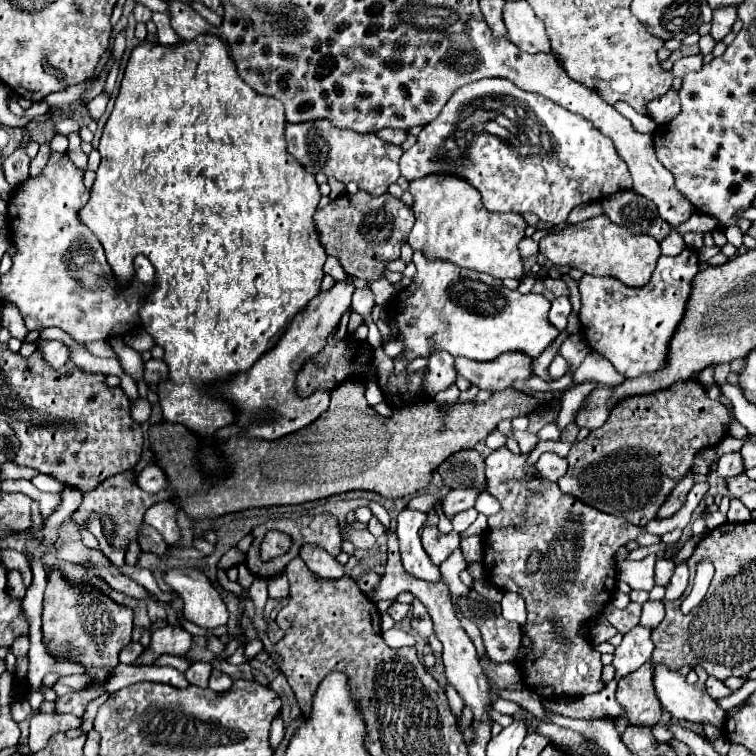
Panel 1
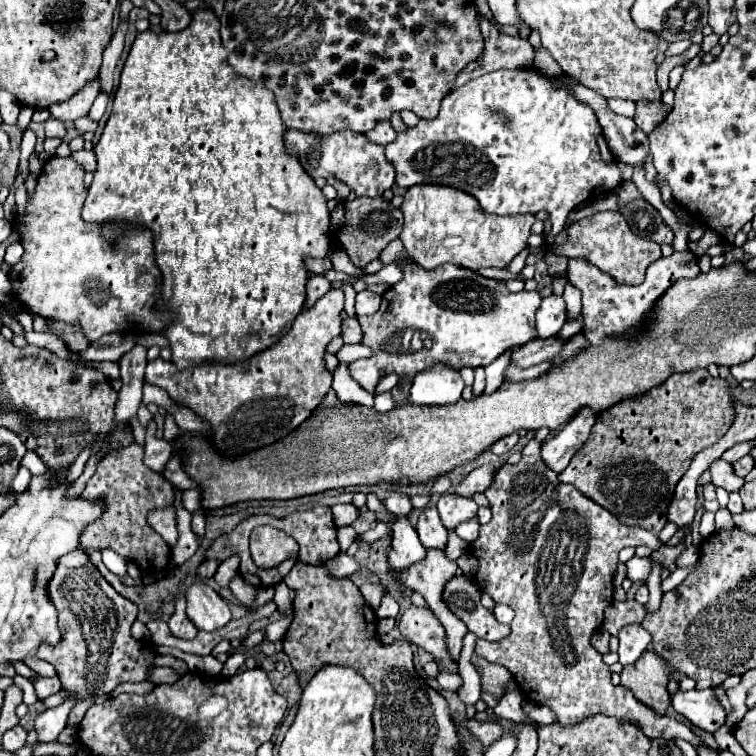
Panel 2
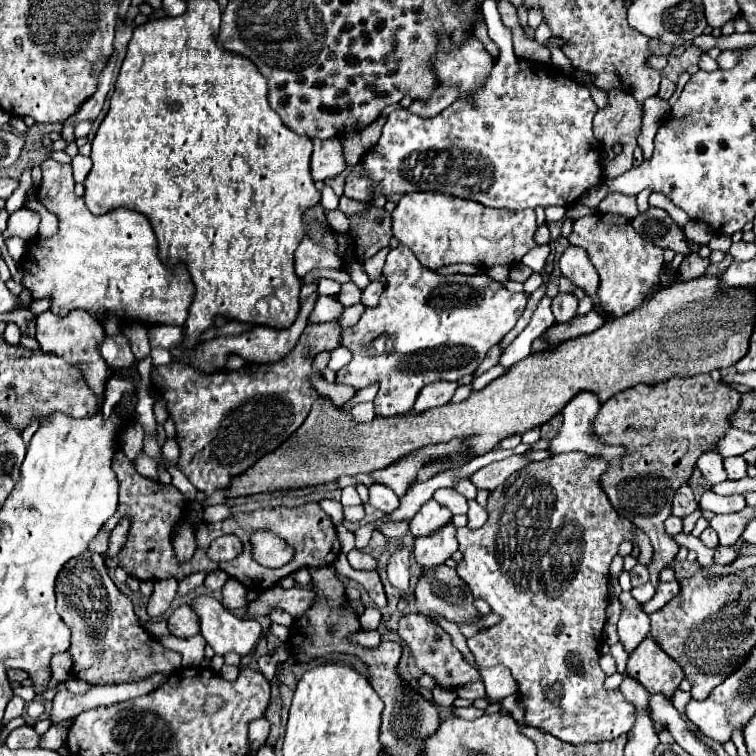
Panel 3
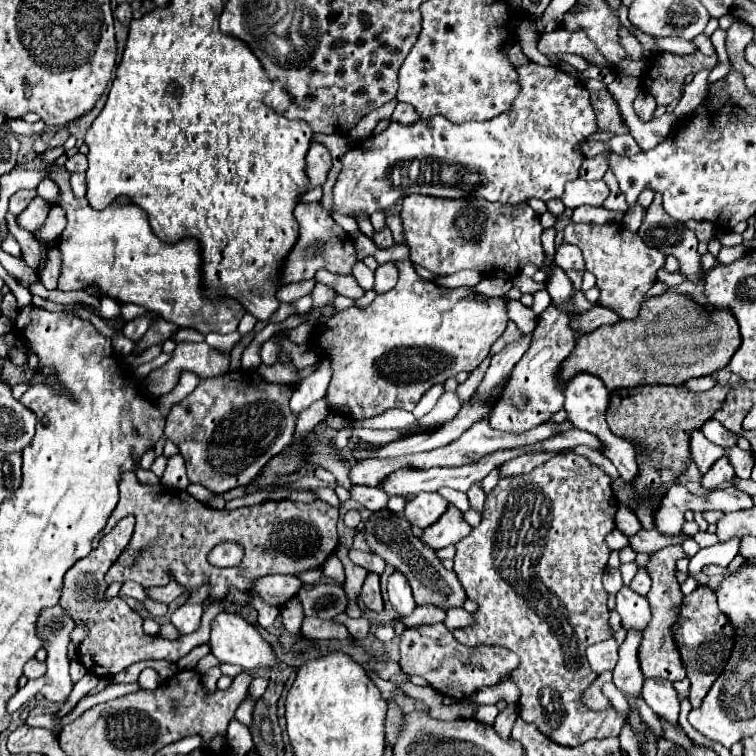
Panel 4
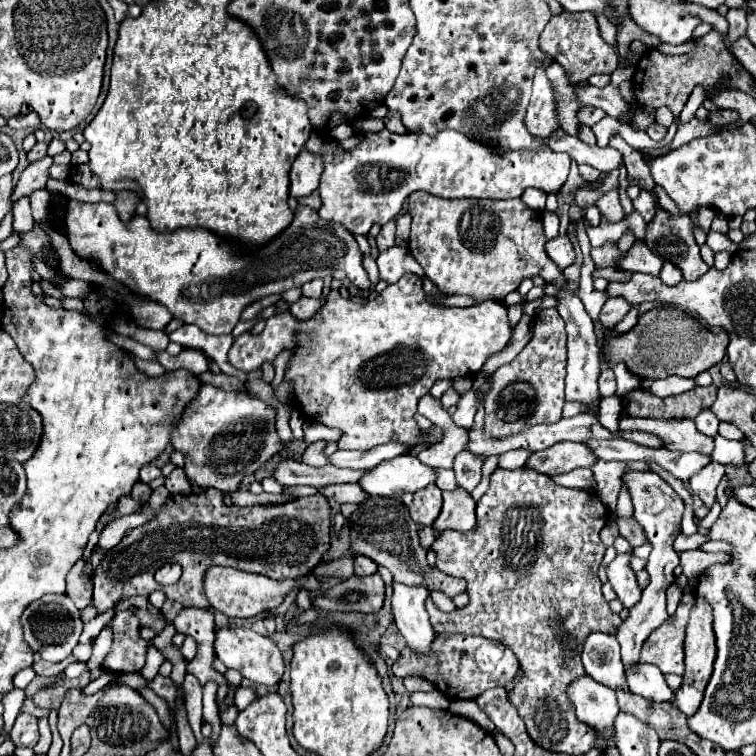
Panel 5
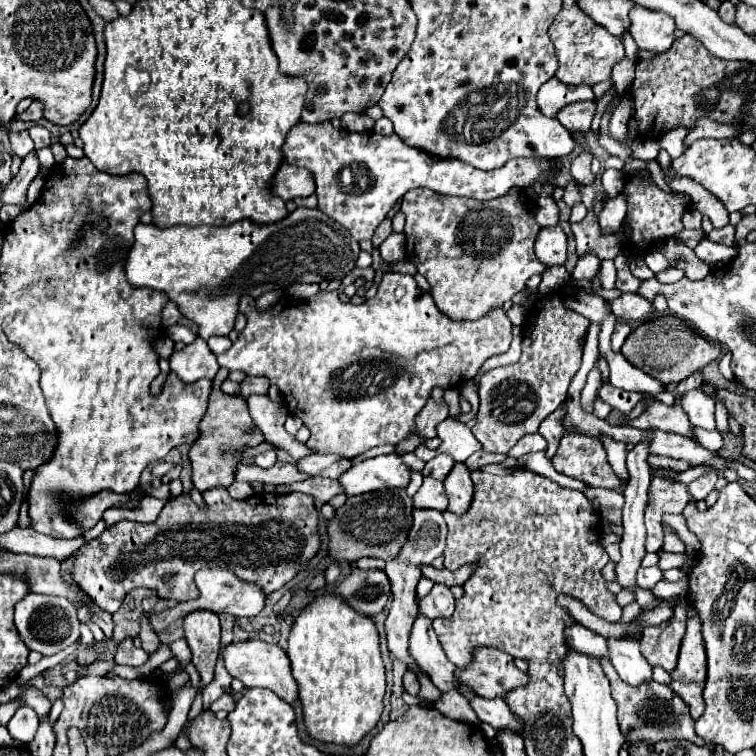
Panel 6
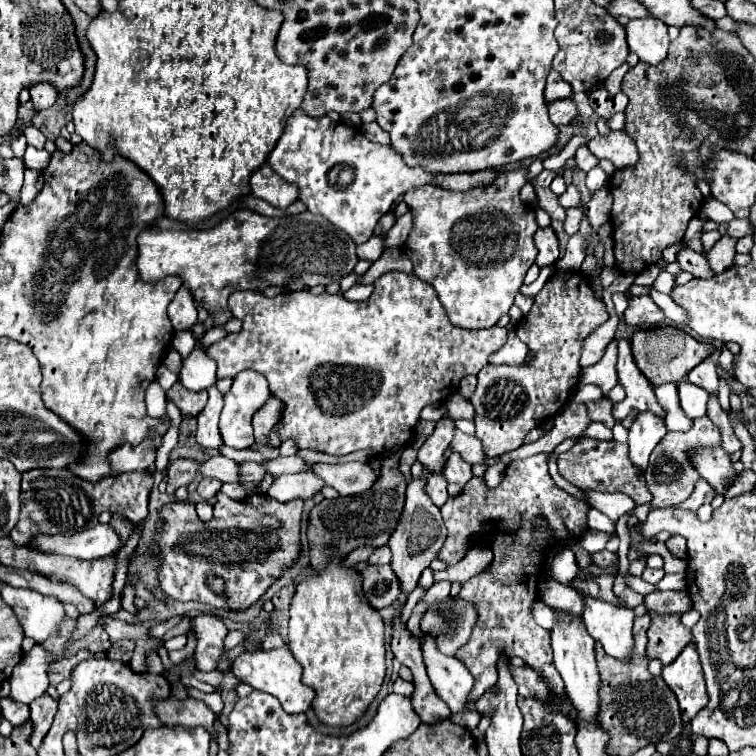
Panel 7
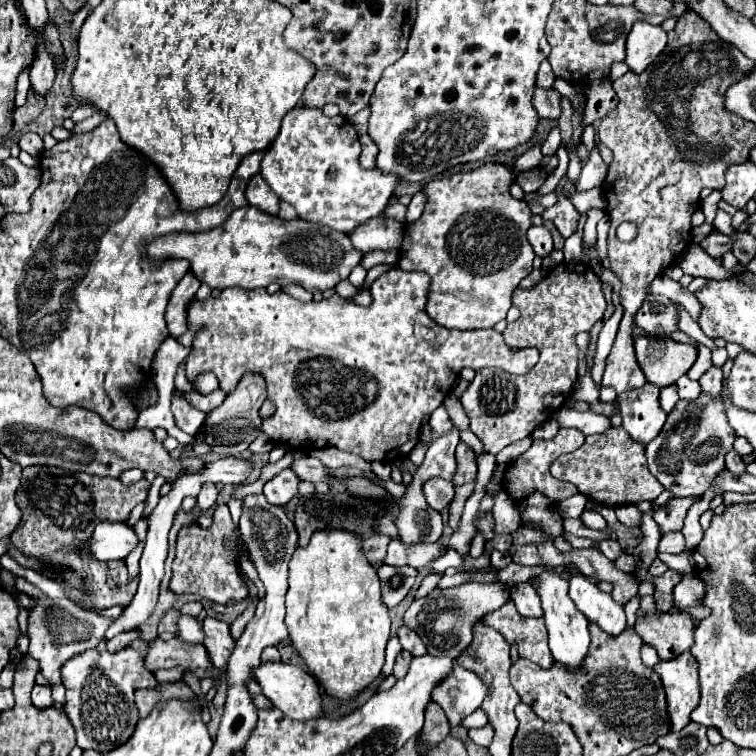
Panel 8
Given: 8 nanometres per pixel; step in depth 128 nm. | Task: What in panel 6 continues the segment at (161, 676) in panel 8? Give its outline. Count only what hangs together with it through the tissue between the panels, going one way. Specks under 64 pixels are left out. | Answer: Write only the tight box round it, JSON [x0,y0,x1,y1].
[212,694,236,712]

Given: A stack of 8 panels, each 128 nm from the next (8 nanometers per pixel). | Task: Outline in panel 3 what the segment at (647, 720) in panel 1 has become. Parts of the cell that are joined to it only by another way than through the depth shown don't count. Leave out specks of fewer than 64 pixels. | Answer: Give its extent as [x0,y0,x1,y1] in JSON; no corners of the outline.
[626,636,684,698]

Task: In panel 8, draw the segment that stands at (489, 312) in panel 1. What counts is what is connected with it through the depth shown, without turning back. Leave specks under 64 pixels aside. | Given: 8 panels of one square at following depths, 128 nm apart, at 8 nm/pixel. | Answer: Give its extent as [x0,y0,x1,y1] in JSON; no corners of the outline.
[186,268,539,462]

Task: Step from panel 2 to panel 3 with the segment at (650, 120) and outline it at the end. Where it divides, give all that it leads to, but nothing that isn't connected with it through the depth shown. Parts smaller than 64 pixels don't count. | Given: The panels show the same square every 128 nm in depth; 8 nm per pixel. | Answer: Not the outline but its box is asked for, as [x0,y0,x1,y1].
[593,92,642,182]

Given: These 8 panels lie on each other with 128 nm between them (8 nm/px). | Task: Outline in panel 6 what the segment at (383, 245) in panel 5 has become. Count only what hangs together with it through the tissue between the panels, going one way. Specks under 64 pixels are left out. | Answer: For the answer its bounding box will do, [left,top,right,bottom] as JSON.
[372,218,392,248]

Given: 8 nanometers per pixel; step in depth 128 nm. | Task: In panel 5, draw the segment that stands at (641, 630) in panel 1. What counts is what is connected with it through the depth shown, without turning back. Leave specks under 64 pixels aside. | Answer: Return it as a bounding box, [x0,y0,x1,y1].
[608,554,642,608]

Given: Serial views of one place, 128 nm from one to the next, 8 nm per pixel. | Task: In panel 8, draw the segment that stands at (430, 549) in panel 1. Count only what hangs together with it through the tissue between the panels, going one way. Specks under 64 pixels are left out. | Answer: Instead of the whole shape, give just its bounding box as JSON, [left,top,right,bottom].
[424,478,454,510]

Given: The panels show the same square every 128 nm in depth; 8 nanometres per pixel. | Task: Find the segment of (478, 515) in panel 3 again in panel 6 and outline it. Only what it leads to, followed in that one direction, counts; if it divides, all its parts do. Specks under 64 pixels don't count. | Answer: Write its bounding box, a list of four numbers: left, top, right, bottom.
[464,450,506,472]

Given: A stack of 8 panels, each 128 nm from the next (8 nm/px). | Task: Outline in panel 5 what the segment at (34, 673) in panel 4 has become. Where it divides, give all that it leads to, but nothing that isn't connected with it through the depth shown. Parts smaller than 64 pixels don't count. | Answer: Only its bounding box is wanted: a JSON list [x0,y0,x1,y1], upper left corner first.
[32,655,77,676]

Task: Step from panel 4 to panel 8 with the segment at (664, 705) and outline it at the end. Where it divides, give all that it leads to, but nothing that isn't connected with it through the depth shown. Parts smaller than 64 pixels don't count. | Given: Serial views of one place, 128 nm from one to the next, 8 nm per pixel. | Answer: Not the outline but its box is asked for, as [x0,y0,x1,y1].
[570,574,626,636]

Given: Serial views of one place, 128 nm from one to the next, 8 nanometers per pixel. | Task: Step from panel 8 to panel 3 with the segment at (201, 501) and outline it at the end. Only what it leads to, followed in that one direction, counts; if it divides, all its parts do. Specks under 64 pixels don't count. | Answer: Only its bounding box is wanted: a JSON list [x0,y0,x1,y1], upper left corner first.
[150,322,342,494]

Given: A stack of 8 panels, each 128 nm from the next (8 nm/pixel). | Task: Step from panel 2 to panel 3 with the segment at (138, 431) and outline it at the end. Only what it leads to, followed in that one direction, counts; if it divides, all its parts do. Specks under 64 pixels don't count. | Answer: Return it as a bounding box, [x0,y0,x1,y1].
[135,451,157,480]

